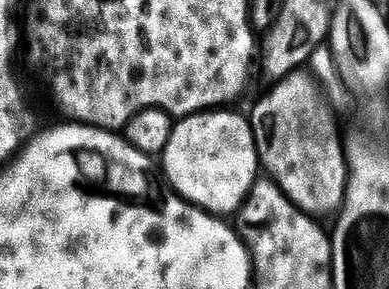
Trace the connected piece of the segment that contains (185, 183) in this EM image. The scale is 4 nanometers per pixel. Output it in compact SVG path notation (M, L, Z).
M214 108L191 114L174 125L163 155L165 170L173 177L178 194L201 210L218 216L236 215L257 183L259 146L253 126L241 114L229 108Z

